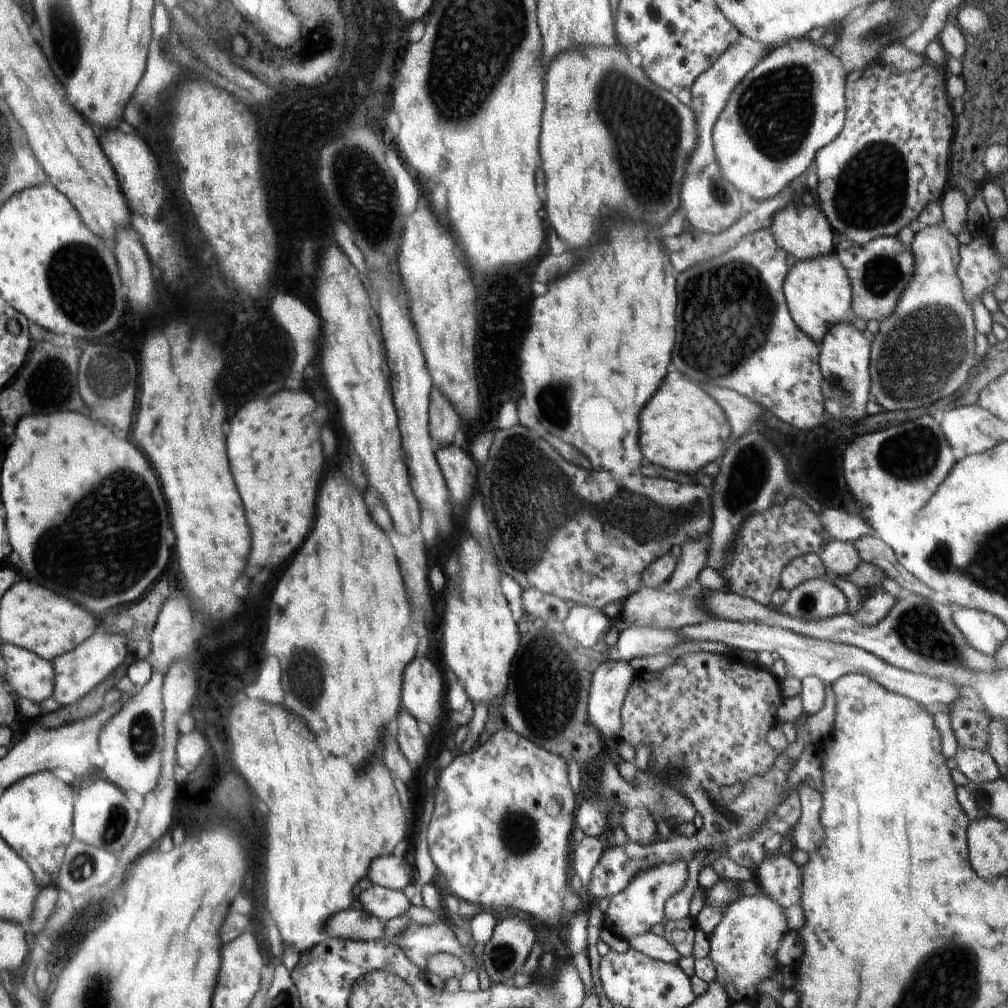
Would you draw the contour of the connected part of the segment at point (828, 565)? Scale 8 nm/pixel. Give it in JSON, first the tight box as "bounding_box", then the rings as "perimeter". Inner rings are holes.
{"bounding_box":[817,540,860,577],"perimeter":[[[833,540],[817,554],[825,568],[825,574],[834,577],[848,576],[860,564],[858,553],[850,541]]]}

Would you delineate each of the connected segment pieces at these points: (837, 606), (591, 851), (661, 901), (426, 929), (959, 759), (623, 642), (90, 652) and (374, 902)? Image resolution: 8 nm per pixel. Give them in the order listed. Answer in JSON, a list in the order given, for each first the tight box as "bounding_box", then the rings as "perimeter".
[{"bounding_box":[775,578,847,623],"perimeter":[[[817,578],[793,588],[786,602],[775,607],[775,610],[803,623],[844,614],[847,606],[846,596],[840,589]]]},{"bounding_box":[572,836,603,888],"perimeter":[[[585,836],[572,853],[572,871],[578,875],[582,887],[586,888],[590,882],[593,868],[597,864],[603,846],[597,837]]]},{"bounding_box":[603,859,687,940],"perimeter":[[[682,859],[661,862],[636,873],[622,892],[611,896],[608,910],[603,916],[603,928],[629,940],[634,935],[650,930],[654,924],[664,922],[666,901],[684,888],[687,876],[687,862]]]},{"bounding_box":[396,920,477,970],"perimeter":[[[444,920],[434,924],[406,927],[399,934],[396,944],[405,955],[420,969],[423,961],[436,953],[450,953],[457,956],[466,966],[477,970],[475,954],[470,954],[468,944],[462,946],[451,926]]]},{"bounding_box":[954,748,1005,784],"perimeter":[[[959,748],[954,759],[957,762],[957,769],[974,784],[995,781],[1005,773],[1000,770],[988,751]]]},{"bounding_box":[606,626,685,663],"perimeter":[[[623,626],[616,644],[608,647],[606,660],[628,663],[632,658],[666,653],[668,648],[685,641],[671,629]]]},{"bounding_box":[53,632,127,706],"perimeter":[[[101,632],[93,634],[88,641],[72,649],[70,654],[62,655],[62,658],[54,660],[56,680],[53,682],[53,699],[61,706],[66,706],[82,698],[90,689],[100,684],[116,669],[122,668],[125,660],[127,644],[125,637],[120,634],[106,634]]]},{"bounding_box":[360,886,414,924],"perimeter":[[[372,886],[360,894],[360,902],[364,906],[364,911],[378,917],[382,924],[385,924],[390,918],[404,915],[404,912],[414,903],[410,893]]]}]

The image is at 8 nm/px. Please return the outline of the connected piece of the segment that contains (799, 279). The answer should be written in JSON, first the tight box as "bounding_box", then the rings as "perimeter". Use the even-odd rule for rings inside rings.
{"bounding_box":[782,252,851,346],"perimeter":[[[834,252],[799,261],[791,260],[782,288],[794,322],[819,346],[832,325],[849,321],[846,314],[851,308],[851,284]]]}

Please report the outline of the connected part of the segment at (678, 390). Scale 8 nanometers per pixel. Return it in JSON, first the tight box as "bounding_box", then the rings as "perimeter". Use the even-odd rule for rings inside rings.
{"bounding_box":[638,370,730,472],"perimeter":[[[678,370],[670,372],[638,418],[638,446],[644,458],[674,472],[698,472],[722,456],[730,438],[724,410],[698,384],[686,380]],[[708,454],[708,456],[706,456]]]}

